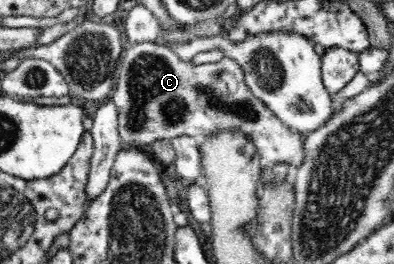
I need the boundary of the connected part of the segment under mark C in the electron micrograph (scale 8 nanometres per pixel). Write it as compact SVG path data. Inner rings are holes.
M154 42L133 43L129 48L122 51L120 65L117 65L117 85L110 99L118 106L119 122L117 130L120 140L120 147L118 147L119 152L124 151L124 149L134 149L134 147L136 149L149 150L153 143L162 141L162 139L171 140L174 139L174 137L180 137L180 135L201 138L220 128L230 127L238 128L242 130L248 138L252 138L252 142L256 144L256 148L258 148L258 152L260 152L260 157L262 157L264 163L283 163L284 165L290 165L292 170L295 170L304 163L304 157L306 157L306 150L304 150L305 140L300 136L300 132L296 132L287 125L284 125L269 109L264 107L264 104L260 102L260 100L252 95L252 92L250 92L246 84L244 84L244 74L241 72L239 65L236 65L236 63L227 57L223 57L214 63L190 65L189 61L180 61L180 58L170 48L156 45Z

